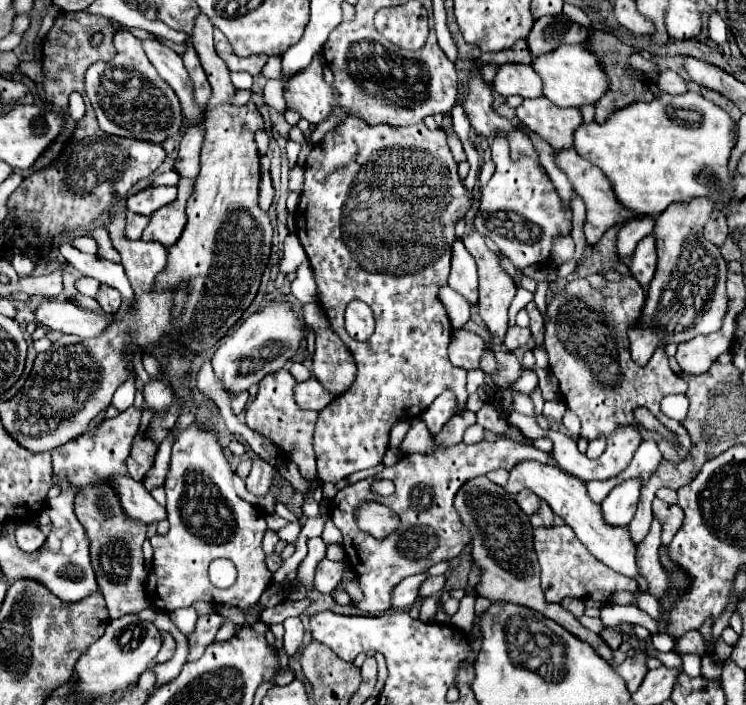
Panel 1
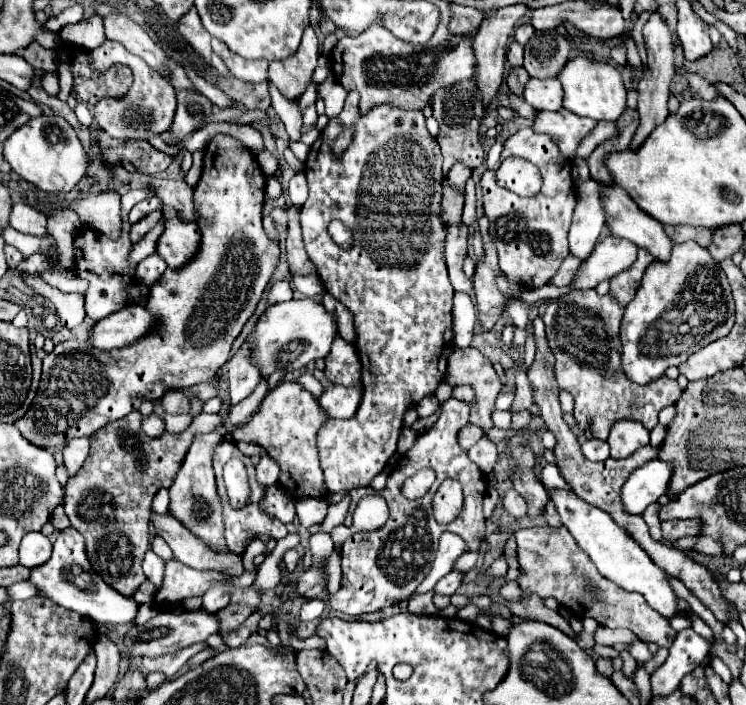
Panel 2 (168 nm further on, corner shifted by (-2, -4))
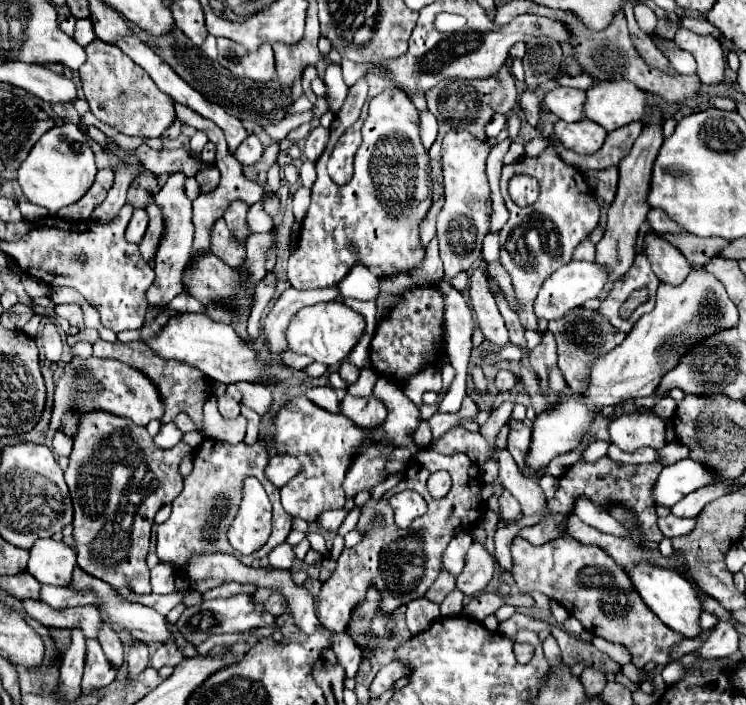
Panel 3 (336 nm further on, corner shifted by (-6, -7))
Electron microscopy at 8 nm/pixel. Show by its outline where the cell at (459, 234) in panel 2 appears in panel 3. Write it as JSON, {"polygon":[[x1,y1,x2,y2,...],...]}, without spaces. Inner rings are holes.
{"polygon":[[451,130,443,138,443,186,445,206,437,216,439,252,445,266,445,282,451,282,459,272,469,270,477,258,481,258,481,244,489,230,491,198,485,174,485,160,489,154,489,142,475,140,469,132]]}

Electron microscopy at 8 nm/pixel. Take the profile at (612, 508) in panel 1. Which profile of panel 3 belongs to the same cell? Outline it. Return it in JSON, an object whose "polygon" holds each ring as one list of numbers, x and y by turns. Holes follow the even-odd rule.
{"polygon":[[687,458,687,460,675,462,673,466,665,466,659,478,655,480,651,494,655,498,655,504,671,508,689,492,713,482,723,482,723,480,725,478,715,478,715,474,711,474,699,462]]}

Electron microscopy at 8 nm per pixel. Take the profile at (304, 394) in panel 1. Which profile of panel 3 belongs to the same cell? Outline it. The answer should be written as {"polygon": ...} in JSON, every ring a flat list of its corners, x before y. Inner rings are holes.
{"polygon":[[349,392,345,394,345,398,339,404,339,412,343,416,351,418,361,428,375,428,375,426,383,424,385,416,387,416,385,404,381,400,377,400,375,396,355,398]]}

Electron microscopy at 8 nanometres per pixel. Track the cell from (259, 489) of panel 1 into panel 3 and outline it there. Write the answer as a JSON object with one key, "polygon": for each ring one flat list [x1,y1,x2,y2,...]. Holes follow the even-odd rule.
{"polygon":[[273,456,265,468,265,476,277,488,285,486,299,472,301,464,293,456]]}

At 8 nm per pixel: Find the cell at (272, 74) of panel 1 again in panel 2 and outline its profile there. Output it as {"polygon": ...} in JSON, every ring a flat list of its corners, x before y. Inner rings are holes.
{"polygon":[[269,85,269,93,271,93,271,99,273,99,273,109,275,113,281,117,281,121,285,123,285,129,289,133,289,137,293,141,299,141,301,137,301,111,299,111,299,99,291,101,287,97,283,97,279,93,279,89,275,89,273,85]]}

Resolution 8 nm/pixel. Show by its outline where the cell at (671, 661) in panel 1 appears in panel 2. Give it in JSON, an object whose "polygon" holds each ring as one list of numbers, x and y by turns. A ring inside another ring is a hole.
{"polygon":[[633,641,633,643,627,645,625,649,631,653,631,657,633,657,635,661,641,661,641,663,647,663,647,661,653,657,643,641]]}

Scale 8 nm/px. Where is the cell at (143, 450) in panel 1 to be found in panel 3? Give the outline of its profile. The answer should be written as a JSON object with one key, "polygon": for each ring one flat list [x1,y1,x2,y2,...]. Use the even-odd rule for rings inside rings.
{"polygon":[[91,412,85,414,79,422,79,432,75,434,73,452,69,456,69,468,65,472,65,482,73,500,73,538,77,546,77,564,91,576,97,576,111,584,113,588,131,588,137,594,149,594,149,566,147,550,151,526,157,510,183,490,183,476,179,474,181,458,191,452,187,444,179,442,177,446,163,450,155,446,147,428,139,428,133,420,113,416,109,412]]}

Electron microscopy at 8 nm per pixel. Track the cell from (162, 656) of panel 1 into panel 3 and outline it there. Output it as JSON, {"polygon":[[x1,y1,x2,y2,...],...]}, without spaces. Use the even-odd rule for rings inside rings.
{"polygon":[[171,637,166,643,161,644,159,650,151,656,151,666,155,670,163,668,163,666,177,666,177,662,185,658,185,654,179,650,174,637]]}

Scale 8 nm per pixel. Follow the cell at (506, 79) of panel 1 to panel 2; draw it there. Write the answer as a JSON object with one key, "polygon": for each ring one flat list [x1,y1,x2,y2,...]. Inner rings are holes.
{"polygon":[[529,79,525,89,525,101,537,111,561,111,563,87,559,79]]}

